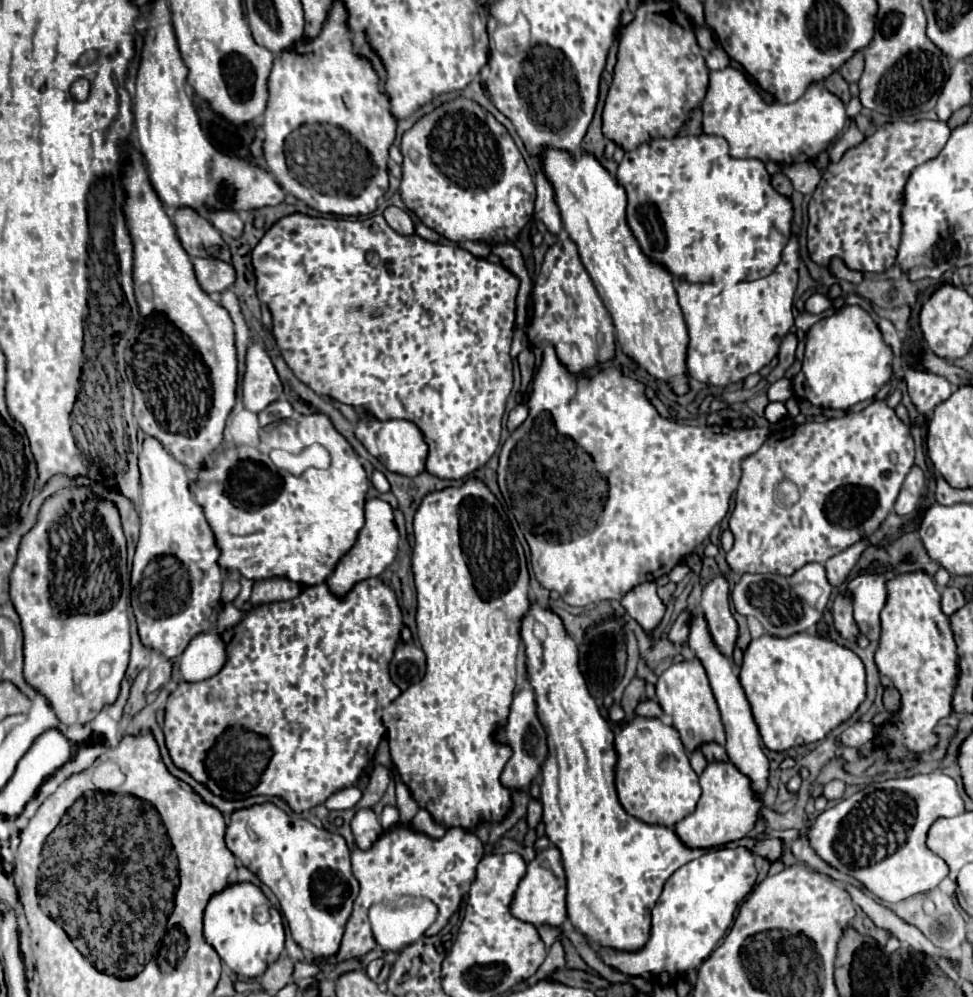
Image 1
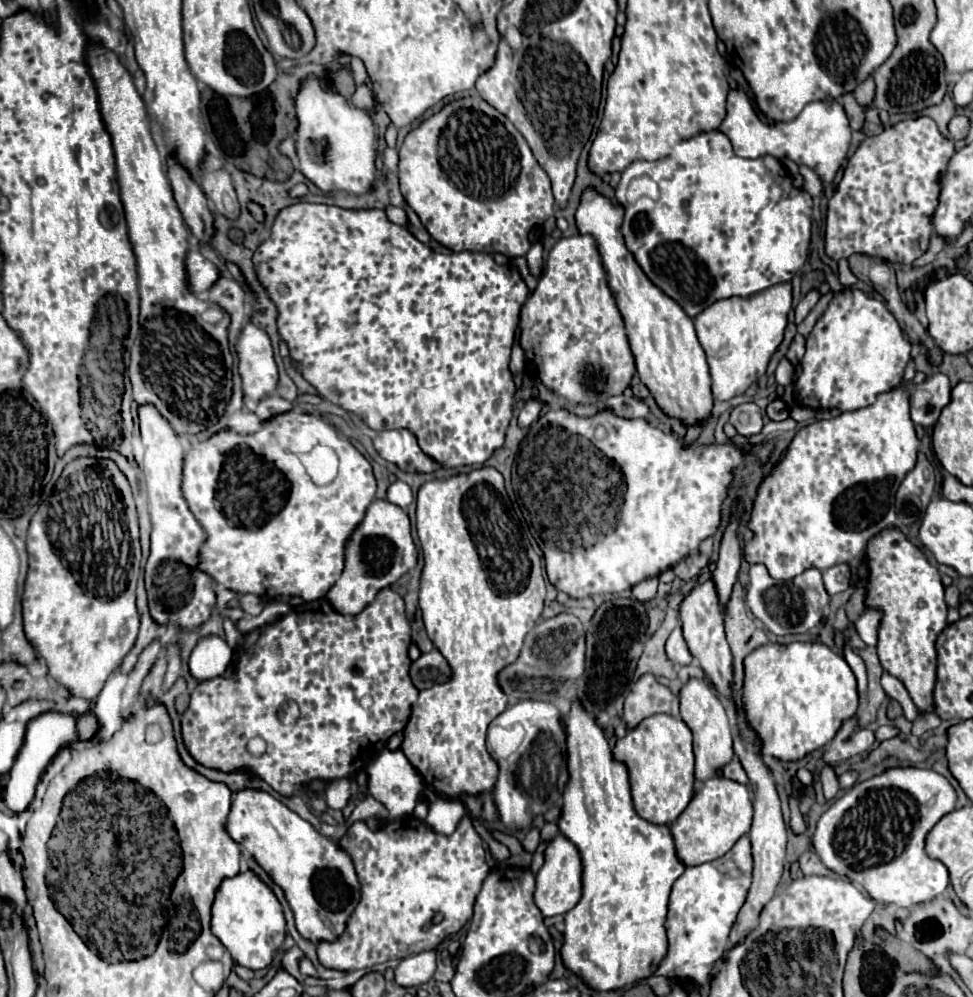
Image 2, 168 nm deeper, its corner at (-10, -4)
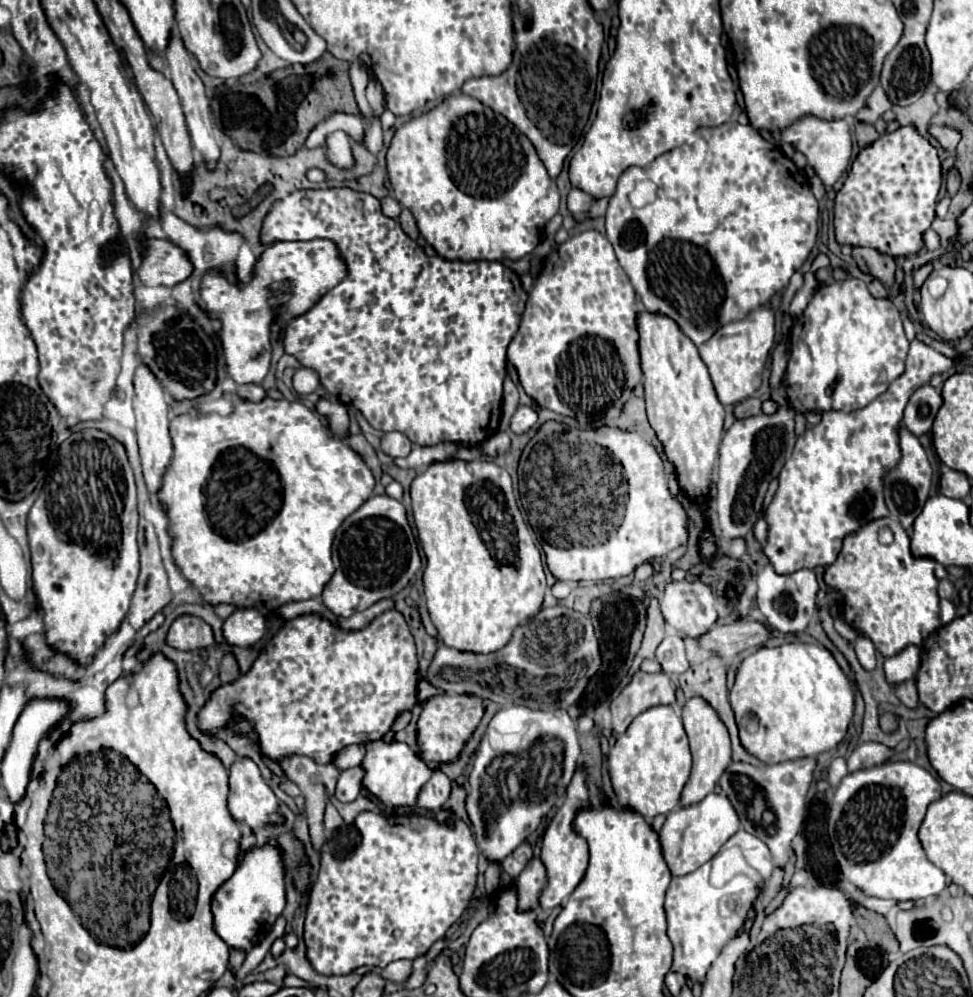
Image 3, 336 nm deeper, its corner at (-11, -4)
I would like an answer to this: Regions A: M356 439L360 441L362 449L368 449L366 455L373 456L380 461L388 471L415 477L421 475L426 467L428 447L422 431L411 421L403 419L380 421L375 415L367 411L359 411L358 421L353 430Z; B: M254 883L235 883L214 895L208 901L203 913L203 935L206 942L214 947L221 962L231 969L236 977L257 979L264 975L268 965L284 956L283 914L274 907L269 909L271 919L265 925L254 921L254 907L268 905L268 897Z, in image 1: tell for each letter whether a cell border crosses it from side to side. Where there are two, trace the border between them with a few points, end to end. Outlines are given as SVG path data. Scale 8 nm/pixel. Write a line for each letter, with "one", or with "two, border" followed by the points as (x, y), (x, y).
A: one
B: one

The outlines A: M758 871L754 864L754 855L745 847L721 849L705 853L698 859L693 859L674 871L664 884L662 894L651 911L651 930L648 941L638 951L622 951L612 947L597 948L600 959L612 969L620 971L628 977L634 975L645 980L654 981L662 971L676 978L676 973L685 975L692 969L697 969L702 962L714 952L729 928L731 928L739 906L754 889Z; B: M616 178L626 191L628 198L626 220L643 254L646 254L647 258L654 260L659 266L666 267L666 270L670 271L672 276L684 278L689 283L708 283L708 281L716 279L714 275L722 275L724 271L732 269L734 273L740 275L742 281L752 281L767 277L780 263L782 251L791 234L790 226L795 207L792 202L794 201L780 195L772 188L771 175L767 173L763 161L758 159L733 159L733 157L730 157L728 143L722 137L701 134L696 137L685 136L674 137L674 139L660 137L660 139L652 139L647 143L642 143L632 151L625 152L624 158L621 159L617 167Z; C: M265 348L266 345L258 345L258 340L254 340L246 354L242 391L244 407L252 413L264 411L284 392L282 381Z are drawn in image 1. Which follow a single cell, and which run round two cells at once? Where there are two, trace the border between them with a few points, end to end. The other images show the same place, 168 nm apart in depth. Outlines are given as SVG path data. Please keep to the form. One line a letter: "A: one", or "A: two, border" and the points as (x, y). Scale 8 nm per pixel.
A: one
B: one
C: one

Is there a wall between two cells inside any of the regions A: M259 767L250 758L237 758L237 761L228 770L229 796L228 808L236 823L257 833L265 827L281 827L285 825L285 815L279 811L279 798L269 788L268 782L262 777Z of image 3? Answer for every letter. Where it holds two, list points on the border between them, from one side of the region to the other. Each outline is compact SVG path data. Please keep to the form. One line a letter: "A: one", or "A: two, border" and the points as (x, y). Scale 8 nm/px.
A: one

